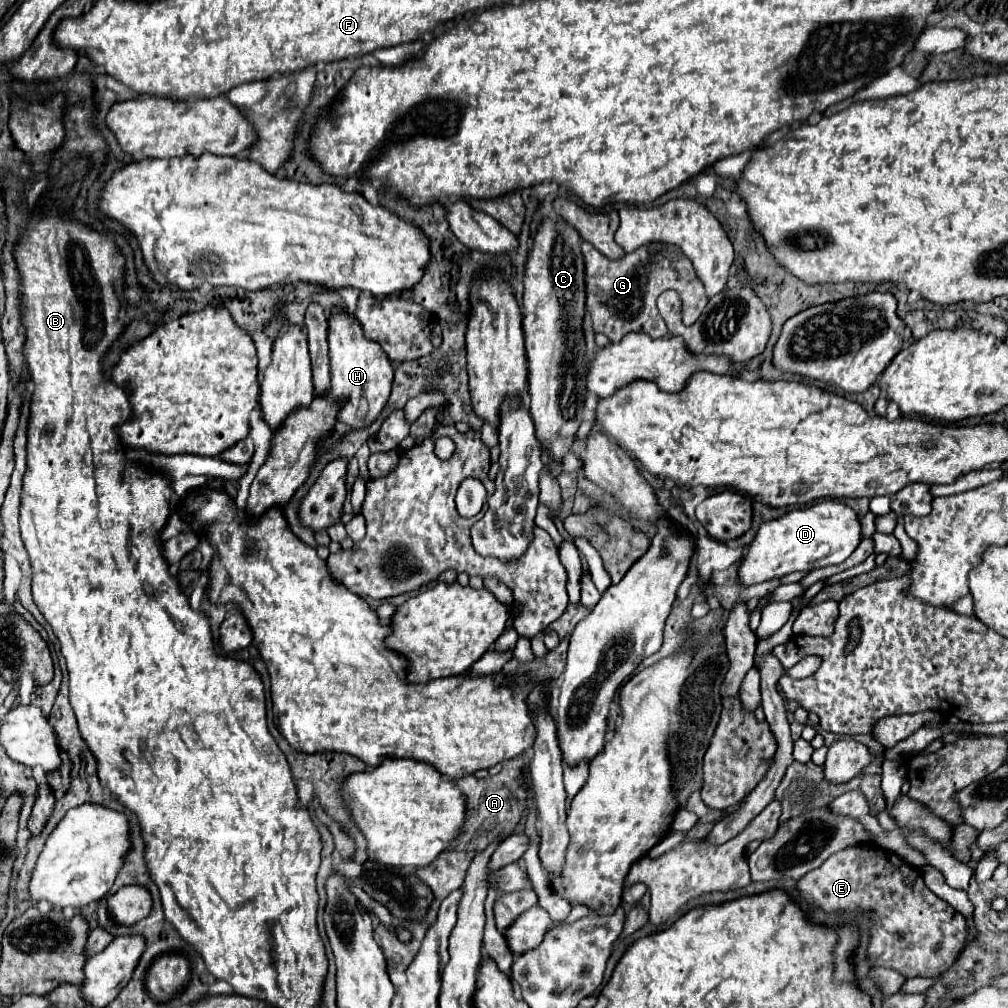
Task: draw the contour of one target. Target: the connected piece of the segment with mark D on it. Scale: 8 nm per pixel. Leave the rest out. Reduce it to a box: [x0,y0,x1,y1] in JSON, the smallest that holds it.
[738,499,862,585]

